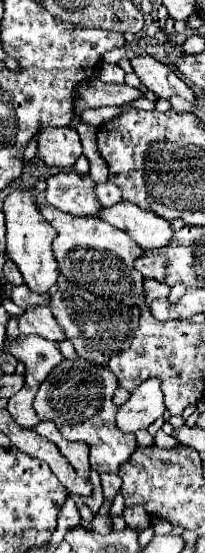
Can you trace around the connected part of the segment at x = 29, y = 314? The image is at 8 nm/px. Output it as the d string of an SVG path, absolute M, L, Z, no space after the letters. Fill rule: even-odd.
M30 306L30 308L26 308L22 312L22 316L18 318L18 328L24 336L36 334L36 336L50 338L50 340L64 340L66 338L62 328L54 320L48 306Z

